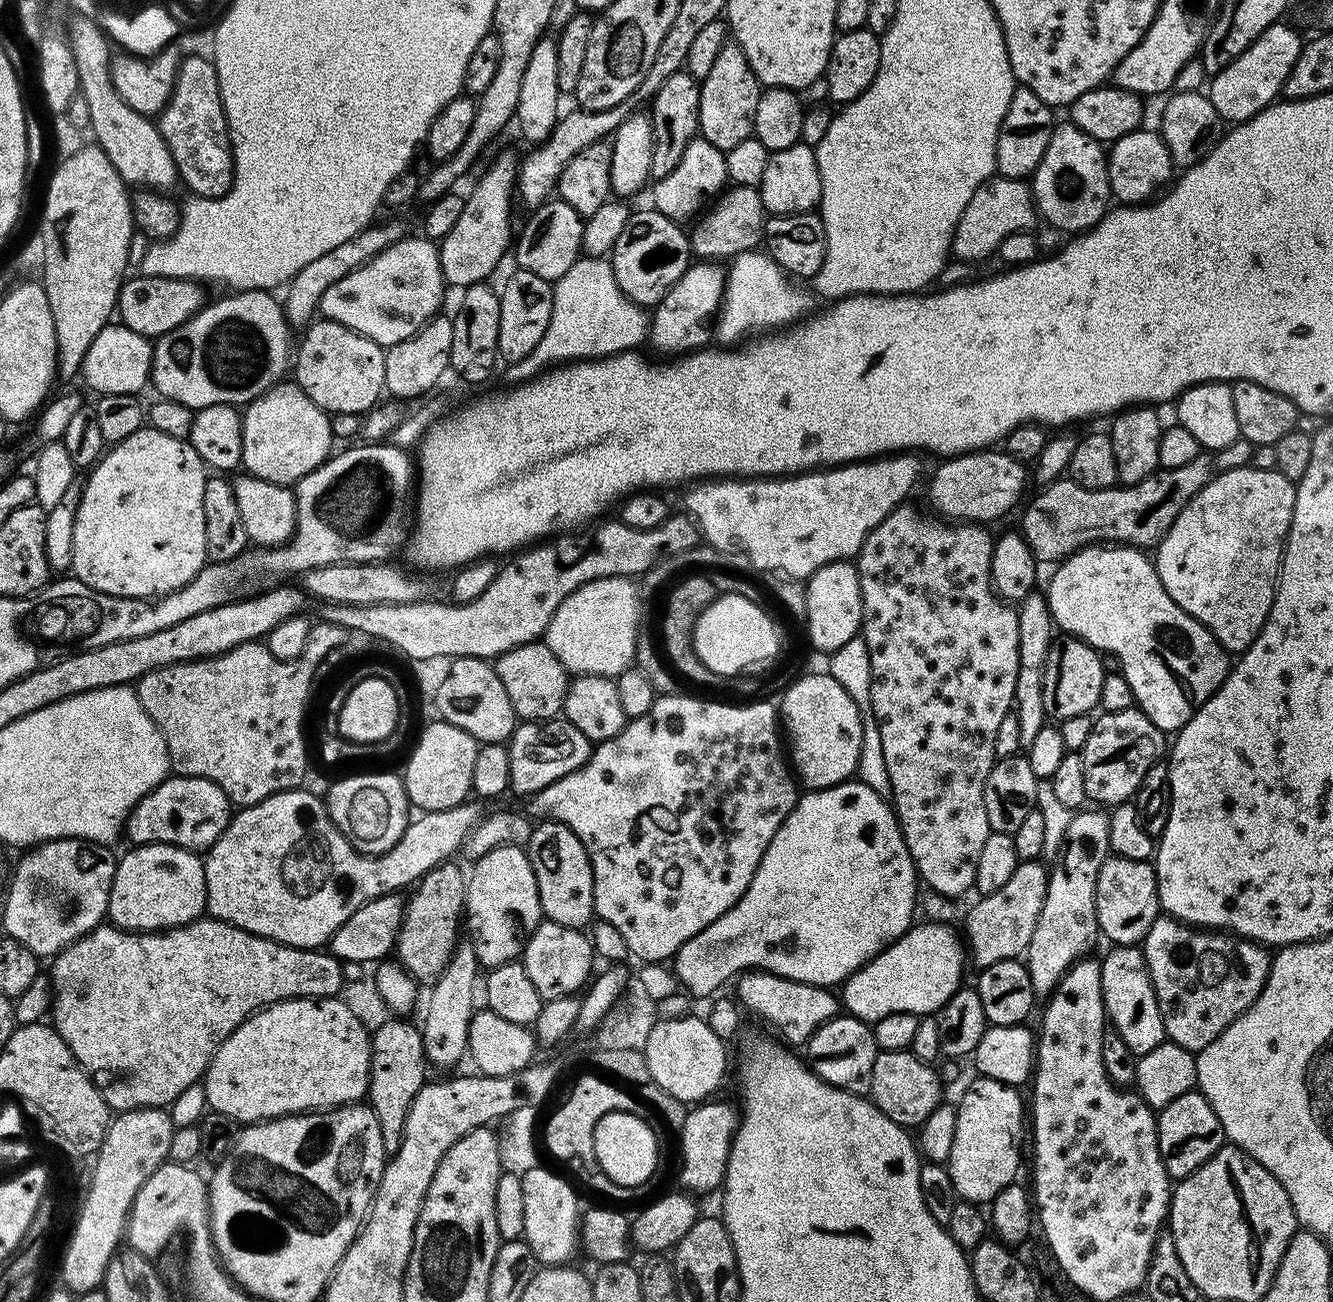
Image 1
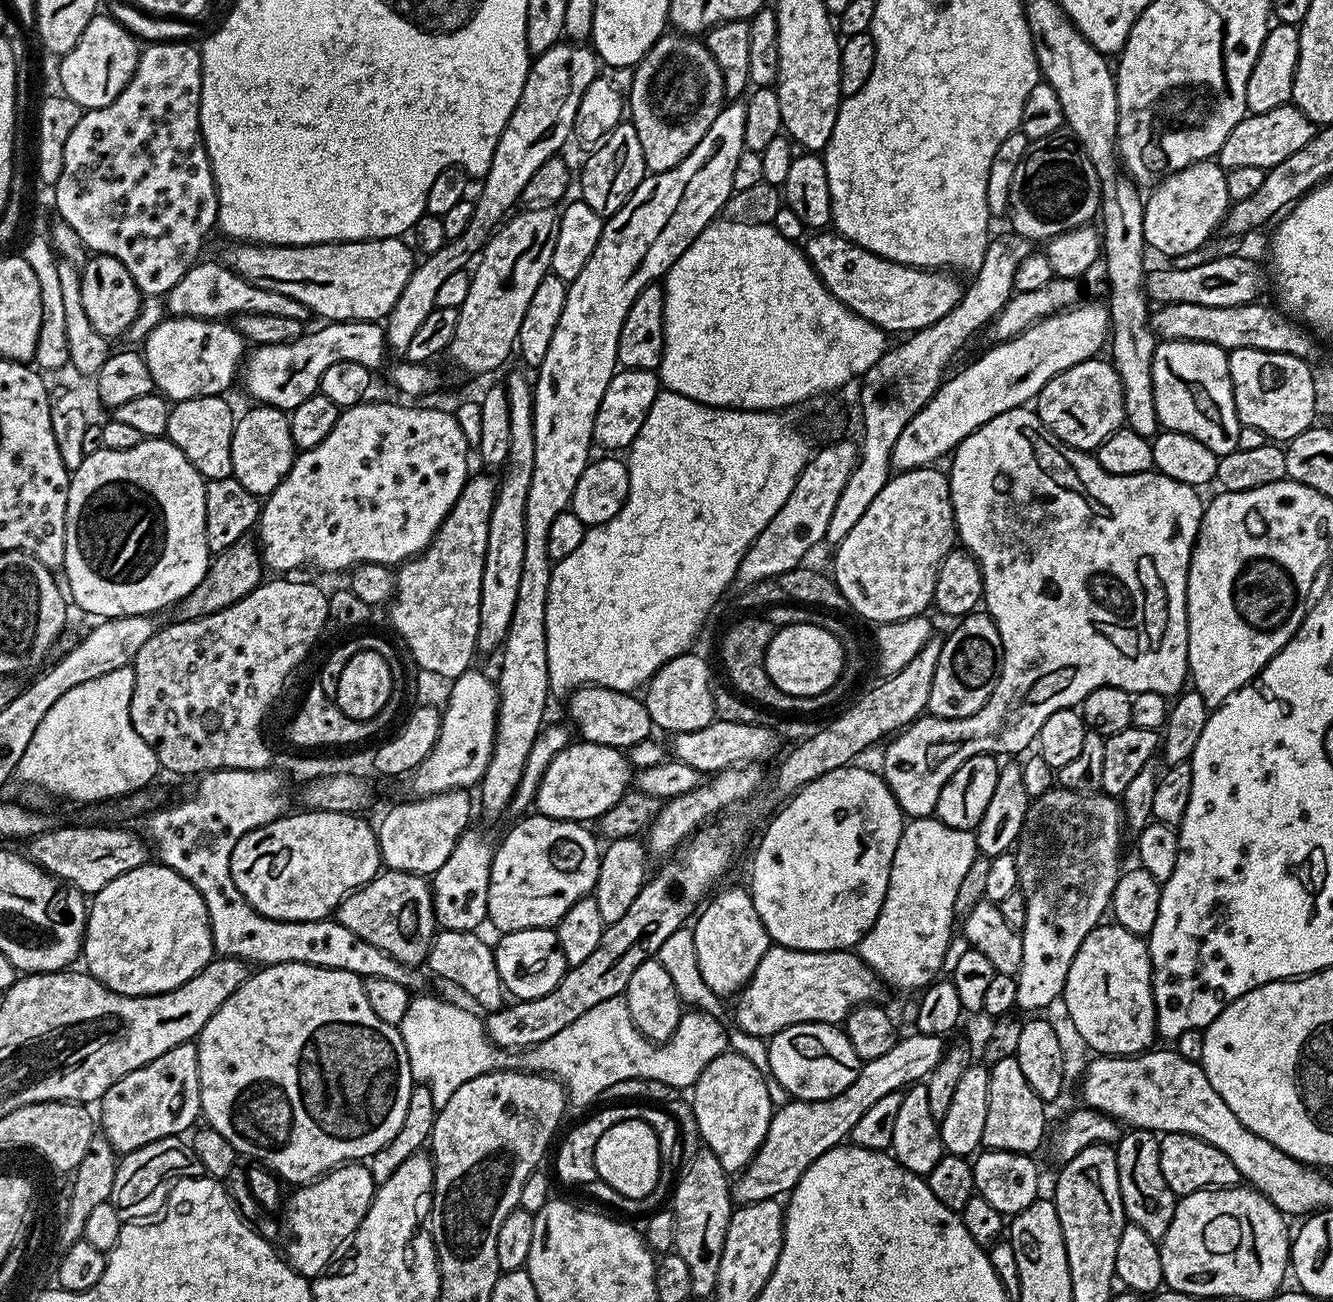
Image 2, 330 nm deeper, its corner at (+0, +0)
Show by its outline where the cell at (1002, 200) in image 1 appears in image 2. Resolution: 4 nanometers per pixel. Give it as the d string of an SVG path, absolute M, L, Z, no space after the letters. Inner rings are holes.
M835 230L813 231L803 241L802 251L818 278L826 286L826 290L830 290L830 294L834 294L834 298L838 298L838 302L842 302L842 306L849 308L855 316L866 318L866 322L878 326L885 334L911 334L928 328L934 322L938 322L938 318L946 318L946 314L950 314L950 310L954 310L954 306L958 306L964 297L965 285L960 284L959 275L948 270L925 270L909 264L899 264L858 246L853 240L847 240Z

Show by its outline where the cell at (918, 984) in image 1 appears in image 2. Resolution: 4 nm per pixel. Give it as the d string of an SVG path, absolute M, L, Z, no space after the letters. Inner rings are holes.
M769 946L758 970L739 993L736 1024L748 1036L771 1038L795 1024L843 1025L857 1004L877 999L882 981L855 951L799 952Z

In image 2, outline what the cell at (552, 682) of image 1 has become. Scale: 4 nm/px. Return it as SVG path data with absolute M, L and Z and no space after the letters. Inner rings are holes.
M585 686L577 688L568 700L568 716L576 723L583 739L590 744L601 744L621 750L629 750L640 744L651 732L654 725L646 710L643 699L627 692L615 692L609 688Z

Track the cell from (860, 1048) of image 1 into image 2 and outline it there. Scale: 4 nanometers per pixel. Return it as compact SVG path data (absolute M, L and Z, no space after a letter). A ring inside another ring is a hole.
M795 1024L777 1032L767 1044L771 1079L776 1079L789 1097L798 1100L825 1100L842 1094L860 1073L862 1062L847 1034L831 1024Z

